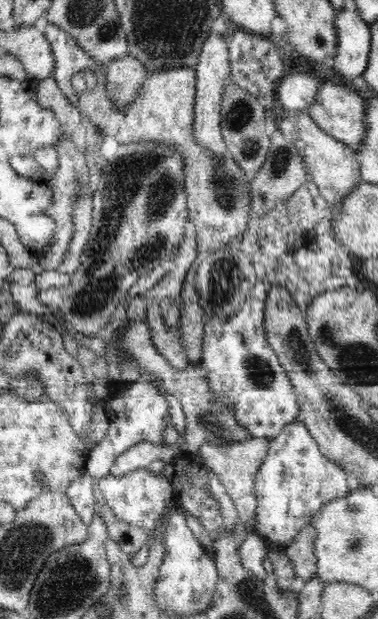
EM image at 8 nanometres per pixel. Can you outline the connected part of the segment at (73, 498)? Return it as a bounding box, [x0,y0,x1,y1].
[67,471,96,525]

